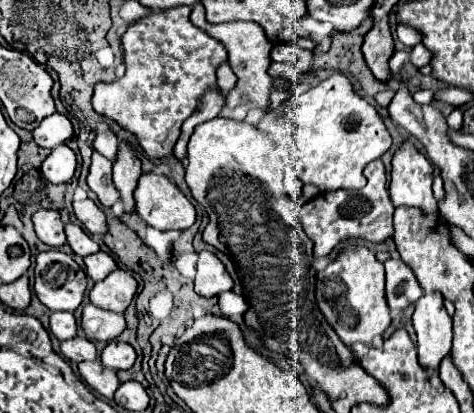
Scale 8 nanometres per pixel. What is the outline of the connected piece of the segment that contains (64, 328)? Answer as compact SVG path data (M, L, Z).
M53 312L51 314L51 332L63 342L77 336L77 320L73 312Z

